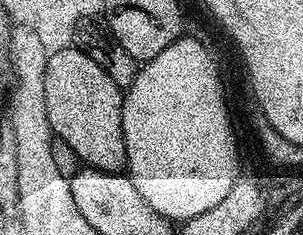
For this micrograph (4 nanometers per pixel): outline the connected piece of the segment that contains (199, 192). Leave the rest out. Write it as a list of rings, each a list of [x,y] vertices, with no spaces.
[[[181,38],[176,40],[162,54],[158,54],[154,59],[147,61],[137,71],[134,82],[123,93],[124,105],[122,106],[122,134],[126,142],[126,175],[132,180],[135,189],[146,198],[146,202],[156,204],[160,212],[168,212],[168,216],[196,216],[197,213],[204,213],[204,208],[212,208],[216,200],[220,200],[228,188],[232,185],[233,172],[236,172],[234,157],[236,152],[232,152],[232,132],[228,132],[228,120],[224,120],[224,104],[220,101],[220,88],[216,88],[216,72],[212,68],[212,60],[208,60],[203,42],[195,38]]]

